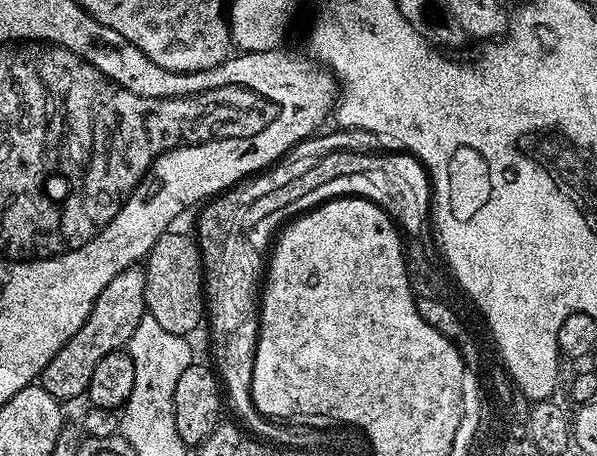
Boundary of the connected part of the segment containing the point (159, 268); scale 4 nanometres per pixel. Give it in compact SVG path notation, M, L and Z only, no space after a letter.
M176 230L165 231L148 250L142 267L145 277L145 305L147 314L152 315L154 321L162 325L162 329L188 337L206 315L204 262L200 260L197 240L194 241L190 236Z

